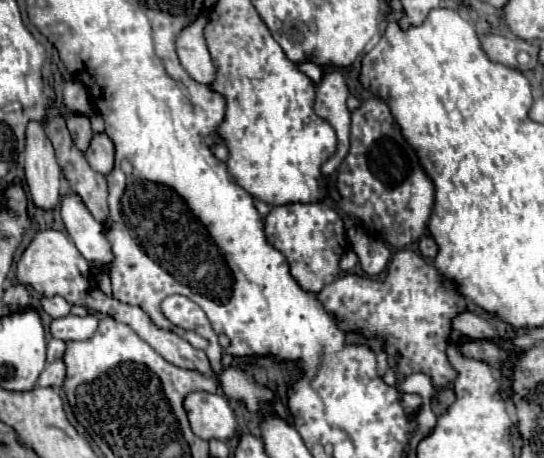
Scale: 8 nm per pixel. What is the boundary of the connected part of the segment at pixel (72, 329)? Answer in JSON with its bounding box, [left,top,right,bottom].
[50,315,98,341]

